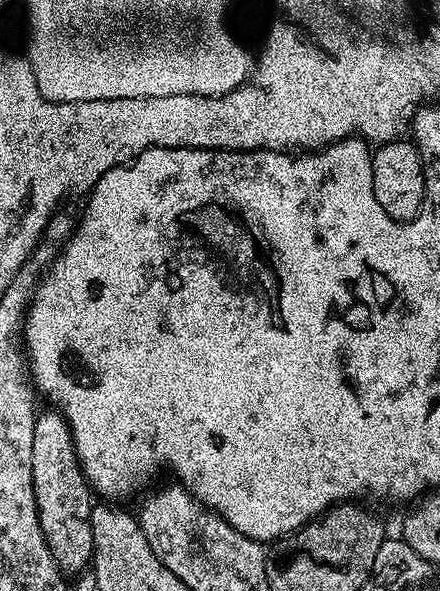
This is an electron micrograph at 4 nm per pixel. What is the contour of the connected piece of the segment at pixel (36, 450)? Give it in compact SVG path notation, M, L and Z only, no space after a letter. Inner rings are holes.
M41 411L37 415L35 439L31 443L31 479L39 523L57 568L66 575L77 575L88 570L93 560L93 536L89 520L95 501L89 482L81 470L69 424L60 413L48 412Z

